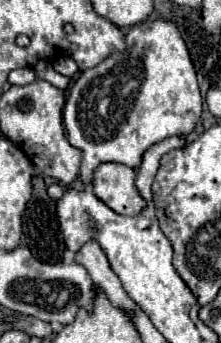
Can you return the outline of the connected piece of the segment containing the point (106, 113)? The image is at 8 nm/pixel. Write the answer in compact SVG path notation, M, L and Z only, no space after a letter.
M154 20L142 22L130 28L126 34L126 50L108 56L98 66L84 70L78 80L72 82L64 106L64 126L68 132L68 142L82 150L80 178L86 186L94 182L94 170L102 162L120 162L132 168L142 164L144 152L170 136L186 138L198 124L202 116L202 96L196 82L196 72L190 62L188 48L172 22Z

